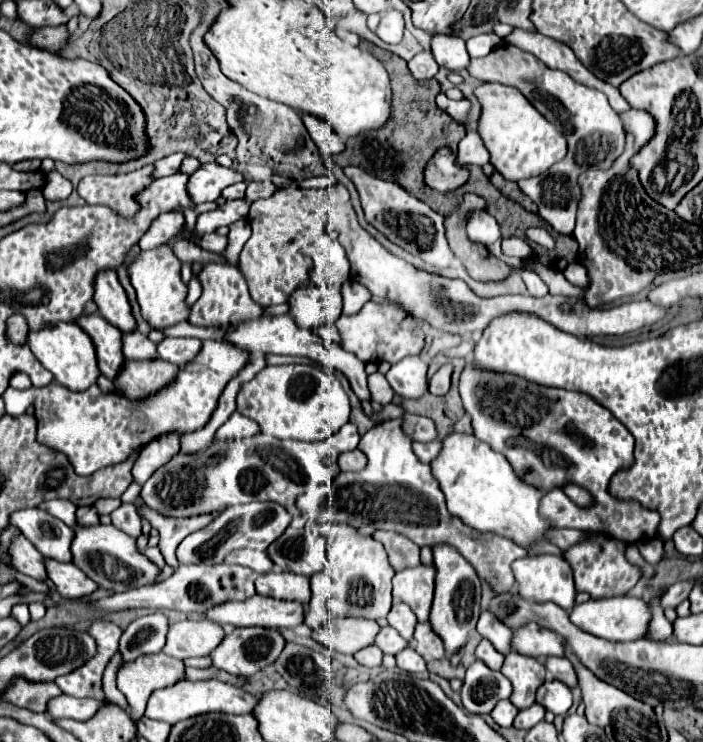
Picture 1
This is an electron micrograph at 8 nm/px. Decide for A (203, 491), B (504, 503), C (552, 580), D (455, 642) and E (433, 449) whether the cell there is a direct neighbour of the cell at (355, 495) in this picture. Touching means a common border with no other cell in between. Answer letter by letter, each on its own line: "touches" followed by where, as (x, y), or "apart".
A: touches (297, 507)
B: touches (463, 521)
C: touches (513, 573)
D: touches (464, 557)
E: touches (416, 454)

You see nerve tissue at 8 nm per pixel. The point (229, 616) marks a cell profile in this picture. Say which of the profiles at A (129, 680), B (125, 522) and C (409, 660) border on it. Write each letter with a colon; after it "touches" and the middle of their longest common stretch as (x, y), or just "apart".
A: apart
B: apart
C: apart

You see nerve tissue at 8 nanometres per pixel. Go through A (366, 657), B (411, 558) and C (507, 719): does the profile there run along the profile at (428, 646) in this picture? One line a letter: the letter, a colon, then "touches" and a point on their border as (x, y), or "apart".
A: apart
B: apart
C: apart

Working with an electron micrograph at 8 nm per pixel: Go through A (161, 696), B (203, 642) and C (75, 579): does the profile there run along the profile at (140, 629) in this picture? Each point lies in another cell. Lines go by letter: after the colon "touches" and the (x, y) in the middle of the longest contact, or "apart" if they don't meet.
A: apart
B: touches (166, 638)
C: apart

